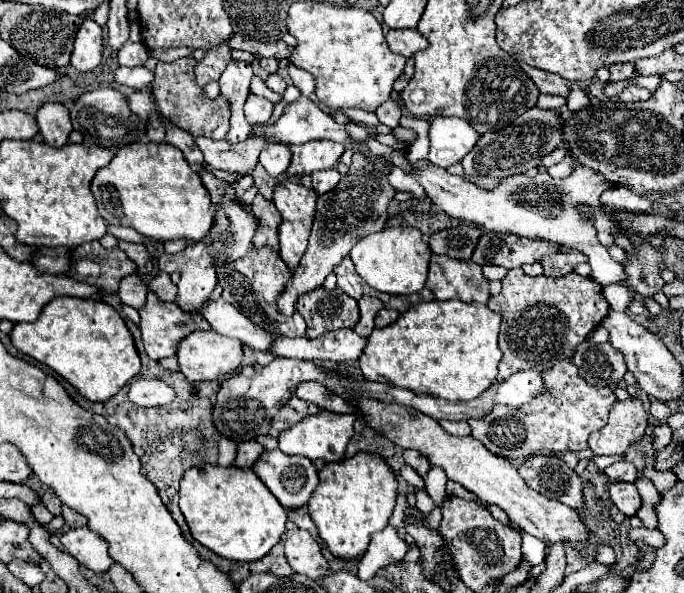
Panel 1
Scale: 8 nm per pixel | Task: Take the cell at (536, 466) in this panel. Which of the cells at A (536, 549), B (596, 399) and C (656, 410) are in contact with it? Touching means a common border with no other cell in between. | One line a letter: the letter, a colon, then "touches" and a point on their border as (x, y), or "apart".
A: apart
B: touches (539, 454)
C: apart

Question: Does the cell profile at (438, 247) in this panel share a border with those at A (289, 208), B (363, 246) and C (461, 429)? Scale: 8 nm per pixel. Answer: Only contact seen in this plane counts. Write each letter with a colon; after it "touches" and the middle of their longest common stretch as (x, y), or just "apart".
A: apart
B: touches (428, 245)
C: apart

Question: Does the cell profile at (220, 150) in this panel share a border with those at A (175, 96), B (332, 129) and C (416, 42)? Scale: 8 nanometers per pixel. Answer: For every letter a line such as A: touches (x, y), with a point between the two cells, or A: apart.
A: touches (209, 137)
B: touches (261, 137)
C: apart

